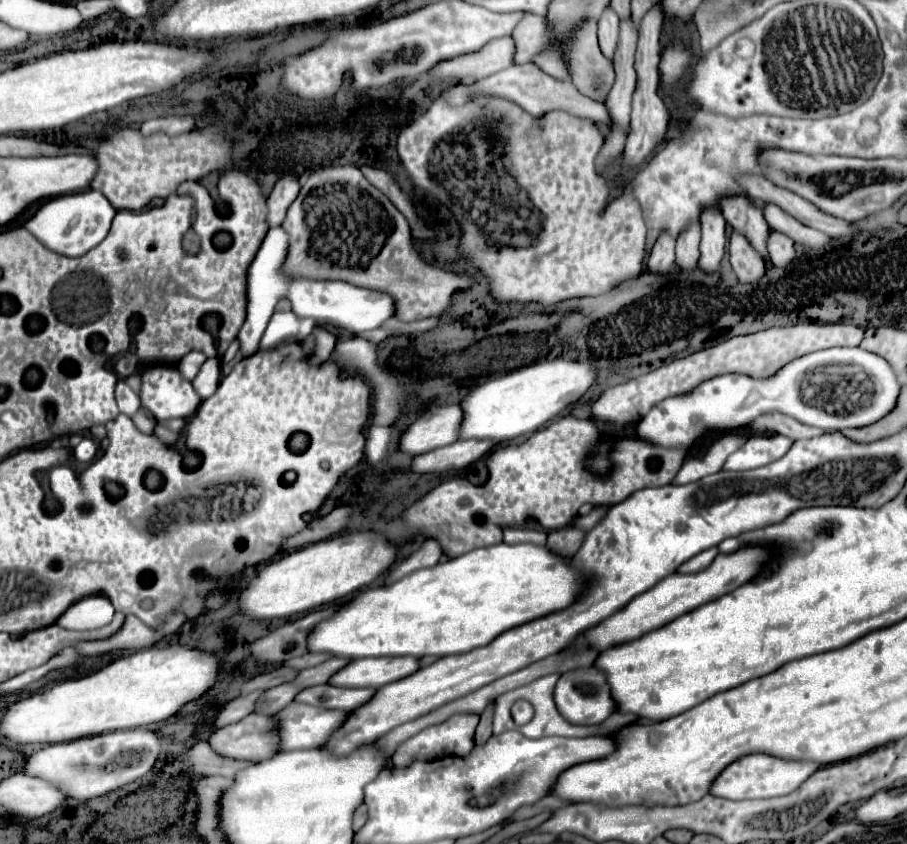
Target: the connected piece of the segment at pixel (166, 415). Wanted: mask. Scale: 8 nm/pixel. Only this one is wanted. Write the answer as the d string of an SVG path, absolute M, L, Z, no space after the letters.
M151 365L151 367L145 367L143 373L141 373L139 399L141 399L141 405L147 407L157 421L167 421L167 419L175 419L175 417L187 419L197 411L197 407L201 403L201 397L193 389L193 383L181 377L177 365Z

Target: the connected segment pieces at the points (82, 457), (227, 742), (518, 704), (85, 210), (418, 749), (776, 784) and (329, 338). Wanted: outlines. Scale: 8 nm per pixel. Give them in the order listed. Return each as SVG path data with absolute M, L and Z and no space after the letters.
M87 437L87 439L83 439L83 441L73 449L73 455L75 455L77 461L89 463L89 461L93 459L93 455L95 455L95 449L97 449L97 443L95 443L91 437Z
M261 713L217 729L209 743L217 753L245 761L263 761L279 753L277 725L271 715Z
M521 699L515 702L511 713L517 725L525 725L525 723L529 723L531 717L533 717L533 707L529 702Z
M87 189L83 193L73 195L61 195L55 199L45 201L37 213L25 221L25 227L51 251L65 255L65 257L81 257L93 247L97 247L109 233L113 217L115 217L113 205L105 199L103 193Z
M453 715L445 723L423 729L419 735L401 743L393 753L393 767L407 767L415 759L441 759L449 755L469 755L475 747L473 735L479 715Z
M763 753L747 755L747 757L743 757L743 759L737 759L735 763L731 763L727 769L721 771L719 777L715 777L715 781L713 781L711 789L709 789L709 795L713 795L713 797L723 797L723 799L731 799L731 801L769 799L769 797L789 795L789 793L795 791L805 779L809 779L819 767L821 767L821 763L787 761L787 759L763 755Z
M315 327L313 329L313 337L315 337L315 355L321 359L321 361L327 361L335 343L337 343L337 335L327 331L325 327Z

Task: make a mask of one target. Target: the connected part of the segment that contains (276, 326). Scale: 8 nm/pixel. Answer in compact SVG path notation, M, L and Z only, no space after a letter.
M293 311L273 313L259 349L273 349L285 341L303 341L313 327L313 319L297 319Z

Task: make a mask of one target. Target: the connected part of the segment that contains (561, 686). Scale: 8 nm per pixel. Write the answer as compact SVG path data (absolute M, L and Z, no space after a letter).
M597 667L573 669L573 671L563 673L555 687L555 703L557 703L557 709L561 711L561 715L575 725L599 725L617 711L617 703L611 697L611 687L607 683L607 675Z

